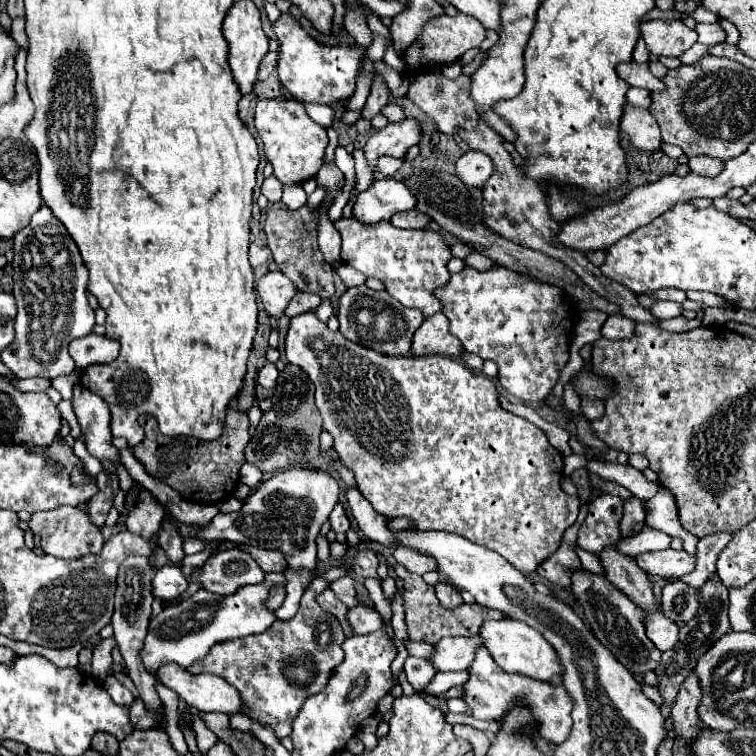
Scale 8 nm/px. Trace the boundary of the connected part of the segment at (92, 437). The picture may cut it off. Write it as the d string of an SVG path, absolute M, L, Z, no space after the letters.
M82 385L74 387L72 407L82 427L84 443L90 455L100 461L120 463L120 451L112 445L112 431L110 431L110 409L108 403L98 397L96 393L88 391Z

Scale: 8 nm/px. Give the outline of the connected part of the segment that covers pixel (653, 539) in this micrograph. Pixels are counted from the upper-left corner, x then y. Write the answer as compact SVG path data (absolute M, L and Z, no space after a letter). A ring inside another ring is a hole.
M644 527L640 533L636 533L634 537L626 537L618 543L618 547L630 555L630 557L638 557L640 553L648 553L648 551L660 551L660 549L668 549L670 547L670 537L662 531L656 531L652 527Z

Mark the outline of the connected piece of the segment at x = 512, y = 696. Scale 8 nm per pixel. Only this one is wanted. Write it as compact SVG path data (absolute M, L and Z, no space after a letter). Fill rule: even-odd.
M486 647L476 649L476 657L468 667L468 681L462 685L462 699L472 709L474 719L484 719L484 721L502 719L502 715L506 713L506 709L512 707L514 701L524 699L524 703L528 703L534 717L538 719L540 737L544 737L554 745L562 743L572 729L572 717L570 717L572 699L568 697L562 685L556 687L546 681L524 677L520 673L504 673L500 671L500 667L496 667L496 663L492 663L492 657L488 655Z

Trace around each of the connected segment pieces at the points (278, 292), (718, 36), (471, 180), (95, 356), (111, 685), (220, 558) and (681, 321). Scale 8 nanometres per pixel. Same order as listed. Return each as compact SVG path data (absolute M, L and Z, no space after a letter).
M280 271L266 273L266 275L258 281L256 289L258 289L258 295L260 295L262 303L264 303L266 313L268 313L270 317L274 317L274 319L280 319L280 317L284 315L284 309L288 307L290 299L292 299L292 297L296 295L296 291L298 291L298 289L294 287L294 283L292 283L288 277L284 277Z
M698 23L696 25L696 33L698 33L698 43L704 43L704 45L716 45L716 43L722 43L724 41L724 31L718 23L712 23L712 25L704 25L704 23Z
M466 151L456 161L456 177L468 189L482 189L492 175L492 161L480 151Z
M96 333L70 343L70 355L76 361L78 369L84 369L92 363L110 363L112 359L116 359L118 351L120 343Z
M112 675L106 677L106 681L104 681L104 689L110 693L110 697L112 697L118 705L126 705L126 707L130 707L132 701L134 701L132 693L130 693L124 685L120 685Z
M226 549L204 563L200 581L208 587L208 591L224 593L242 585L262 583L264 573L248 553L240 549Z
M684 315L680 317L674 317L674 319L666 319L660 323L662 329L668 329L668 331L692 331L700 325L698 319L686 319Z

